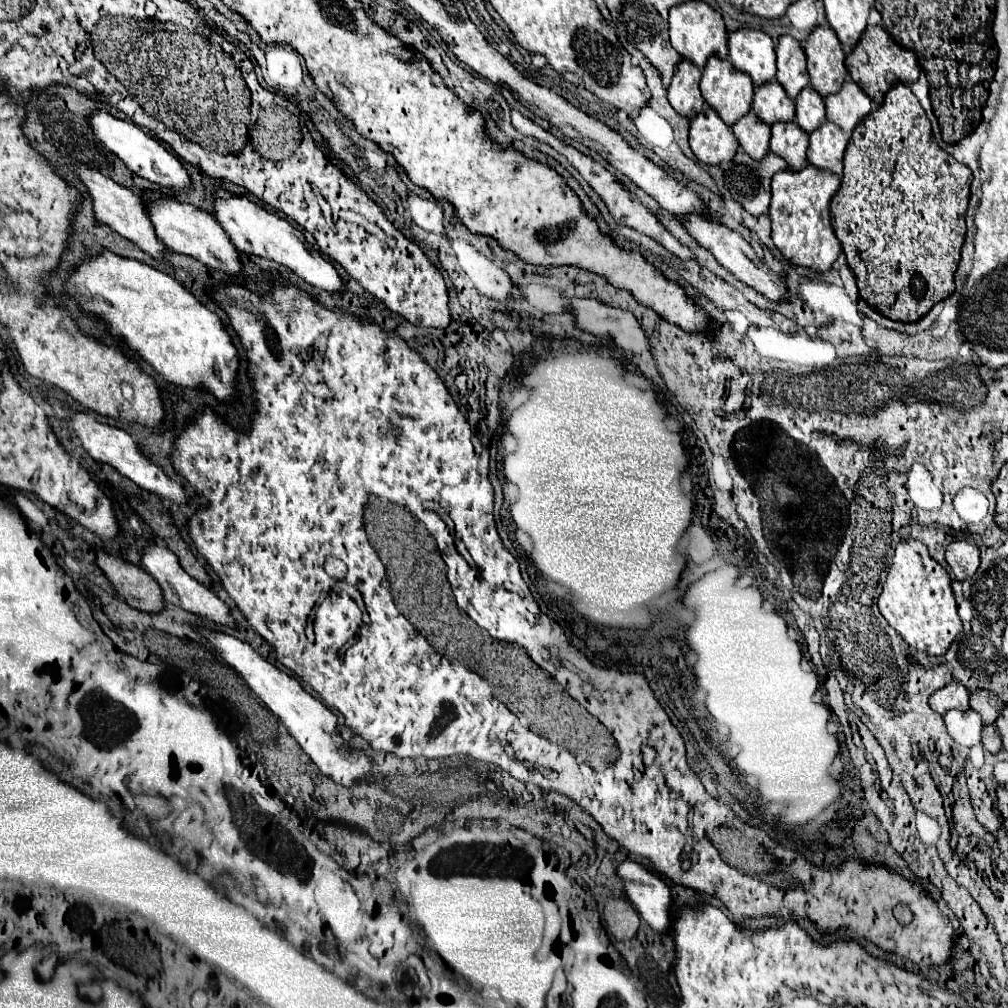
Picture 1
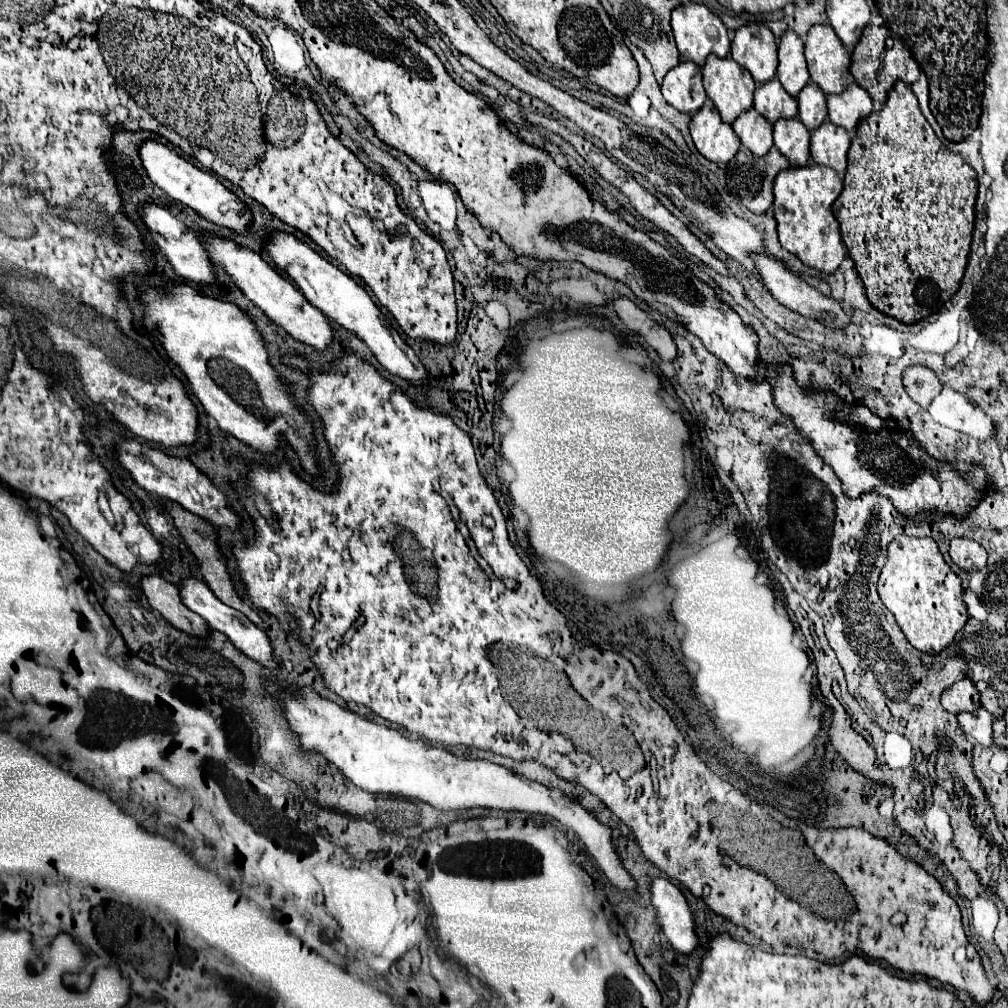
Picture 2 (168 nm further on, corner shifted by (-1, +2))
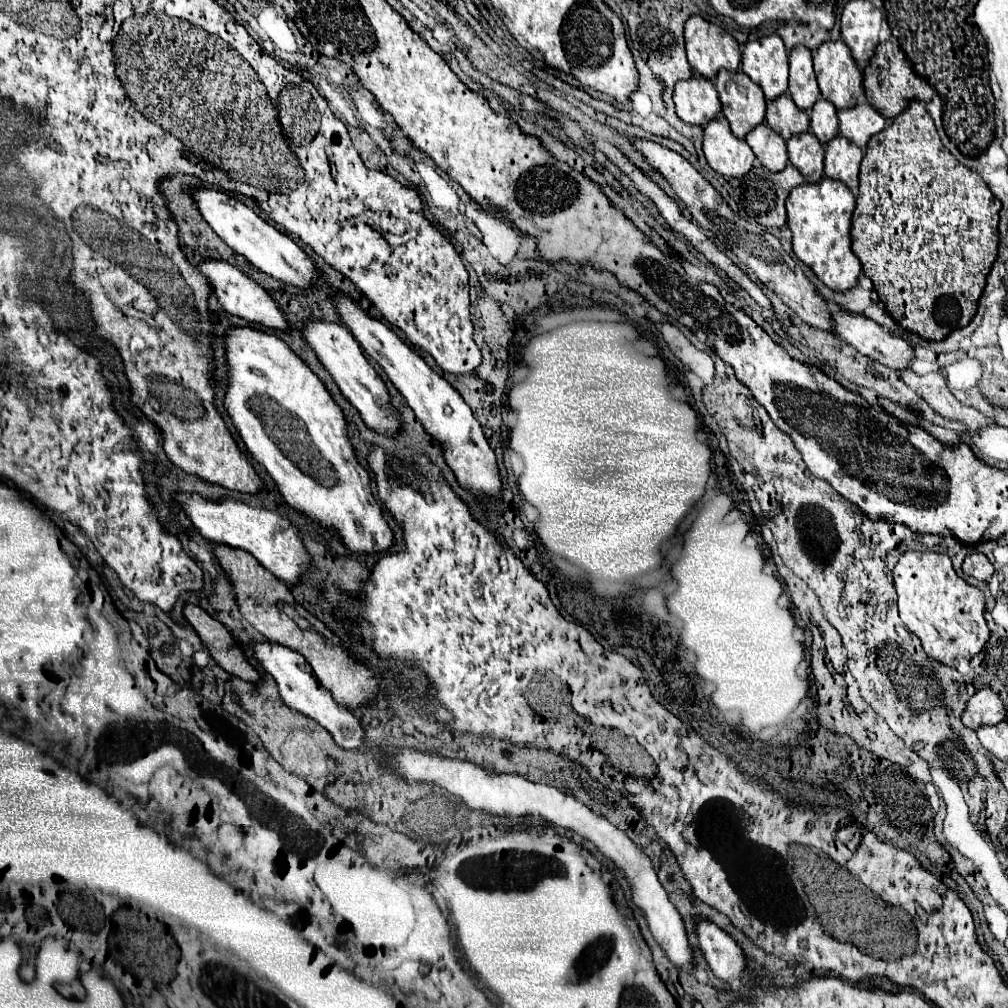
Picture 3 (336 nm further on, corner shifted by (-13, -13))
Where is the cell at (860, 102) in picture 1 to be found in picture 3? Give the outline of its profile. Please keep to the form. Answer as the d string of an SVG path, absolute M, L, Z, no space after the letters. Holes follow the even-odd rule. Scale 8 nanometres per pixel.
M862 103L852 109L840 109L838 119L840 119L840 133L852 139L862 151L866 149L870 137L886 127L886 119L870 103Z

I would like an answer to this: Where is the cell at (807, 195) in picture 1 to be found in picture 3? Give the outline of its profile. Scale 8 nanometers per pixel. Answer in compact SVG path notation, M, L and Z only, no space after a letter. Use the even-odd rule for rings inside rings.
M822 177L818 183L802 183L800 187L794 187L786 199L788 227L792 231L792 245L794 245L796 257L804 265L808 265L816 273L816 277L832 291L852 289L862 273L862 265L850 249L850 219L852 219L854 205L856 205L856 199L854 199L852 191L848 191L848 187L844 183L840 183L836 179L828 179L828 177Z

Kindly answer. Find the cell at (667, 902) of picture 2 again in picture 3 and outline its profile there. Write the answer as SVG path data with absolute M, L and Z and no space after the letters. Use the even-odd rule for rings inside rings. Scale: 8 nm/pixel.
M698 921L696 933L700 949L714 975L726 983L740 979L748 961L742 947L712 921Z

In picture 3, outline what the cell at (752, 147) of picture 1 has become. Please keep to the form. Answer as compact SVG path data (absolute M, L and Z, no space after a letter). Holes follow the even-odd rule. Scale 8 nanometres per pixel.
M760 123L758 127L754 127L744 139L768 171L782 171L786 167L786 141L776 131L772 131L768 123Z

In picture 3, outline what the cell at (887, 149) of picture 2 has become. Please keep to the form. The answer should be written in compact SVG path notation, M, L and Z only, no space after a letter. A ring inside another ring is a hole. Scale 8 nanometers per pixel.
M912 101L898 117L894 117L892 125L888 125L884 131L880 131L880 135L874 135L868 143L868 151L862 159L862 167L860 167L860 193L858 193L858 199L856 199L856 209L854 209L854 217L852 217L852 251L858 255L860 263L862 263L862 271L866 277L872 279L874 283L874 289L880 297L880 301L886 305L888 313L892 315L892 319L908 329L910 333L916 333L920 335L922 339L944 339L948 333L960 329L960 327L966 327L972 317L976 315L976 309L978 309L978 299L982 295L982 289L986 285L986 275L990 273L992 269L992 263L998 255L998 221L1000 221L1000 209L1002 209L1002 203L998 197L992 195L992 191L988 189L988 185L984 183L984 179L964 167L962 163L958 163L954 159L954 155L942 145L940 137L938 137L938 131L934 127L934 121L930 117L930 113L926 111L926 107L918 101Z

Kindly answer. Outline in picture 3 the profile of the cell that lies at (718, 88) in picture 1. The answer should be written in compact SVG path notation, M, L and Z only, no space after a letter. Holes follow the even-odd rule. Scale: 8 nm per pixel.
M720 69L716 77L716 91L720 95L722 113L736 137L744 137L752 127L760 125L766 115L766 99L756 83L744 75L742 69Z

